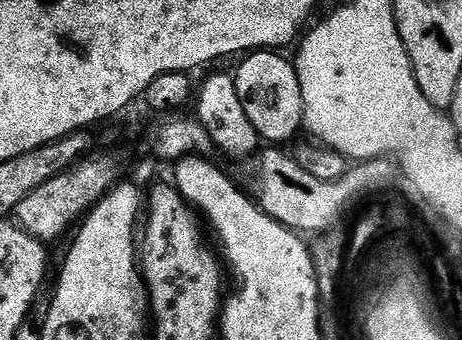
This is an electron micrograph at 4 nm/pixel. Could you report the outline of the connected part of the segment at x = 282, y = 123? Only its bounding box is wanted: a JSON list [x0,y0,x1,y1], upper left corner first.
[233,51,304,143]

